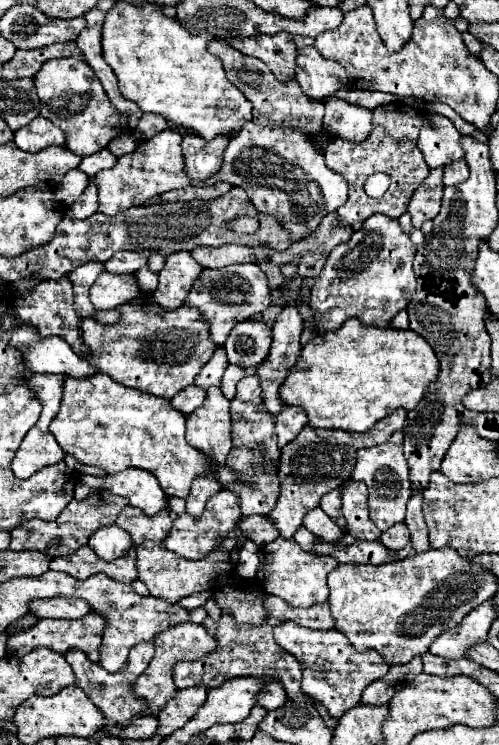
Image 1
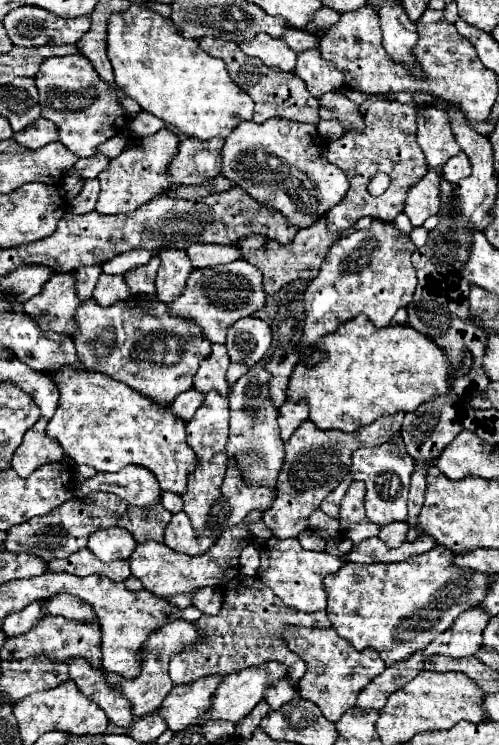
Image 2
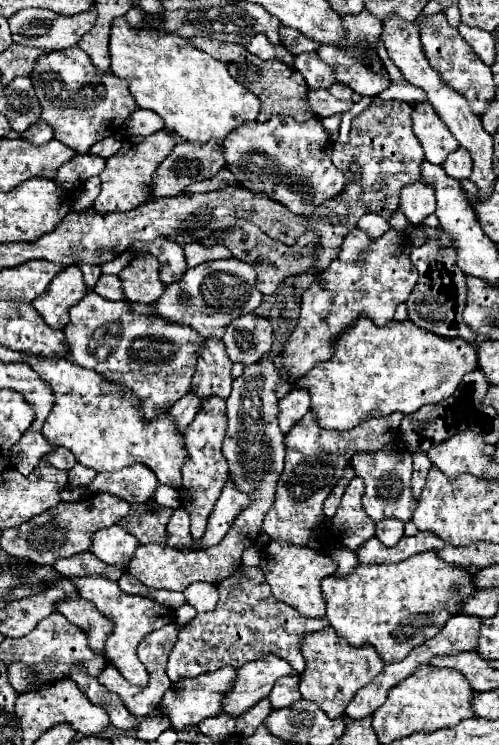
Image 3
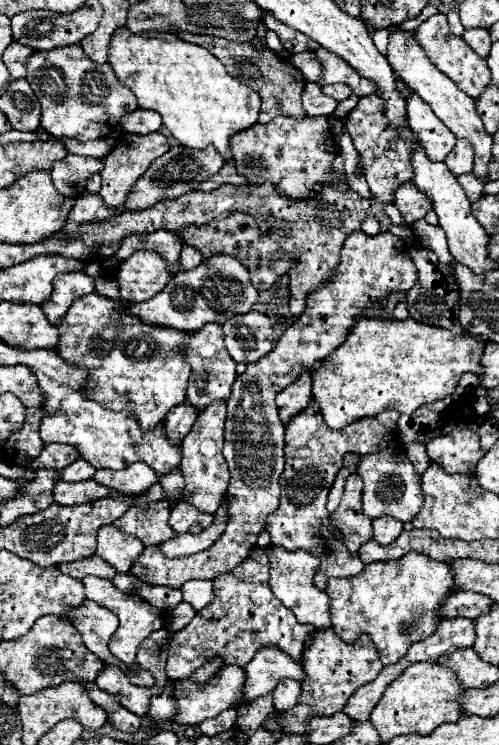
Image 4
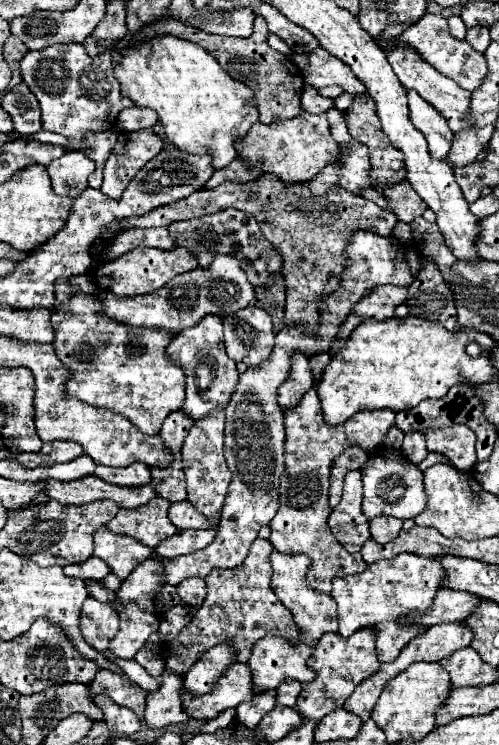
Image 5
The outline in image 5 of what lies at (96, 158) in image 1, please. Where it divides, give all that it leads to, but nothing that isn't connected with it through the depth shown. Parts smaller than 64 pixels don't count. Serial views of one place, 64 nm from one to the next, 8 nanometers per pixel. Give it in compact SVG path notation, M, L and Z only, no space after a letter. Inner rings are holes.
M66 152L48 166L54 192L70 198L80 196L80 192L88 188L88 176L94 168L96 164L92 164L92 160L82 152Z

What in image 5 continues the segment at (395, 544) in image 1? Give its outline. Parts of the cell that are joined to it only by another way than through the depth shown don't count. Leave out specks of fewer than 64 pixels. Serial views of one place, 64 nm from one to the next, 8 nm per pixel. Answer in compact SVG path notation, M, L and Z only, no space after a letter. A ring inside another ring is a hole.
M378 516L378 518L370 520L372 538L380 544L394 540L400 530L402 530L402 520L396 520L396 518L390 518L390 516Z

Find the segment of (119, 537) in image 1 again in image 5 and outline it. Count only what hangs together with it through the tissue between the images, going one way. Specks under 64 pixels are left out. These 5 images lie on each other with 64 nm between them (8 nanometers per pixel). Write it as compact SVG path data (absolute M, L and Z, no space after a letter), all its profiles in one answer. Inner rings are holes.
M100 528L94 536L94 556L102 558L118 578L128 578L132 568L142 564L150 552L152 548L146 548L130 536L114 534L108 528Z

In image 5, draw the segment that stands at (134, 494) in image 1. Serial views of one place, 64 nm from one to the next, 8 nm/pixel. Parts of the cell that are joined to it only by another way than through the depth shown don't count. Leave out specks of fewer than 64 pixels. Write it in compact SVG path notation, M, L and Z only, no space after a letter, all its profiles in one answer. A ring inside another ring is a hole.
M130 464L126 468L108 468L108 466L96 466L94 476L98 476L100 480L108 482L108 484L116 484L116 486L146 486L152 476L150 476L150 468L146 464Z

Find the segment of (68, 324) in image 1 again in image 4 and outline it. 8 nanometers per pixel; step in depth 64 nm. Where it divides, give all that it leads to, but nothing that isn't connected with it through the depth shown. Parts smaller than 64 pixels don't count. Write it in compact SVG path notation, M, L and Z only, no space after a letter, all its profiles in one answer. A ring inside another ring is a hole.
M84 272L60 274L56 276L52 286L54 286L52 296L44 304L40 304L48 322L52 322L52 326L56 326L64 318L64 312L68 312L70 304L76 298L94 292L94 280L88 278Z

